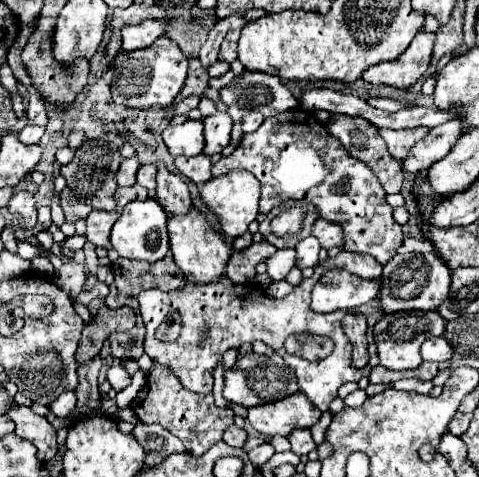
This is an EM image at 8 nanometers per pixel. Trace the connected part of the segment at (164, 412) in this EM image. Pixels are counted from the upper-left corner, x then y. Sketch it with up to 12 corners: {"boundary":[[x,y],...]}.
{"boundary":[[155,365],[131,409],[191,455],[233,425],[213,393],[183,389]]}

